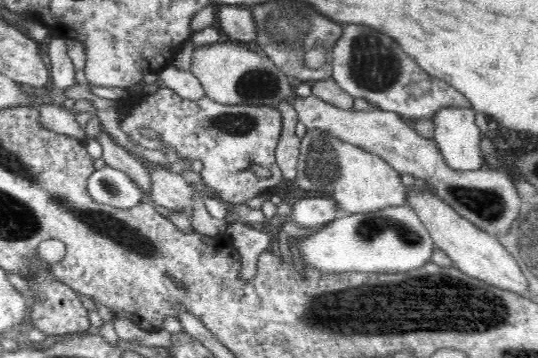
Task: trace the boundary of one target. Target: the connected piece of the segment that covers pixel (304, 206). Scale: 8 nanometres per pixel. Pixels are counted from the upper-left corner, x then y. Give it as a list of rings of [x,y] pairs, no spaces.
[[[330,197],[300,199],[288,217],[300,228],[322,228],[340,218],[339,204]]]

